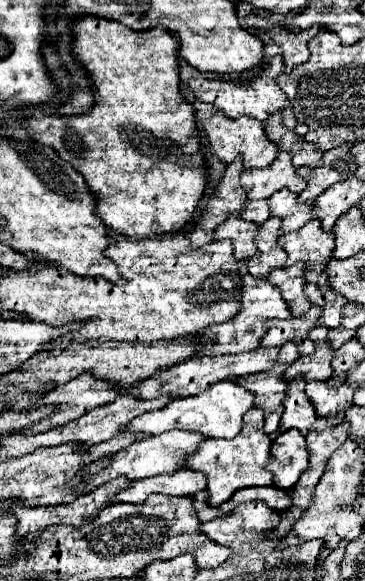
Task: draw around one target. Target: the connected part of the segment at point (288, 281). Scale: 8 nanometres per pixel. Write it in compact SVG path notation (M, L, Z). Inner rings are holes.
M296 263L292 267L282 267L282 269L272 269L268 273L268 281L280 289L292 317L300 317L310 309L310 303L308 299L304 299L304 293L302 293L304 289L302 273L304 273L304 263Z

